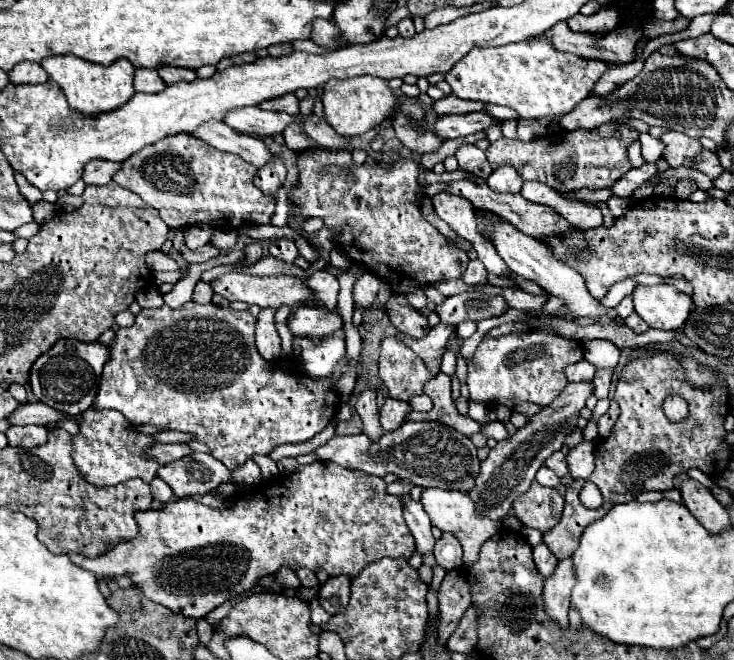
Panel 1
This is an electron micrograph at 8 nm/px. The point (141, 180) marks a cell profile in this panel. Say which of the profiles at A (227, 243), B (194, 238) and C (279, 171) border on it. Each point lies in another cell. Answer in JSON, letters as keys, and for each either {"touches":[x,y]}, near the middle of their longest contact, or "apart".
{"A":{"touches":[225,228]},"B":{"touches":[199,223]},"C":{"touches":[258,187]}}

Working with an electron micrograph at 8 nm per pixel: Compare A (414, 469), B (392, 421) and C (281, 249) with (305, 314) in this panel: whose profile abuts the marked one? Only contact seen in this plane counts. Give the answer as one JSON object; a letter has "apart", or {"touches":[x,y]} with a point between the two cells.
{"A":"apart","B":"apart","C":"apart"}

